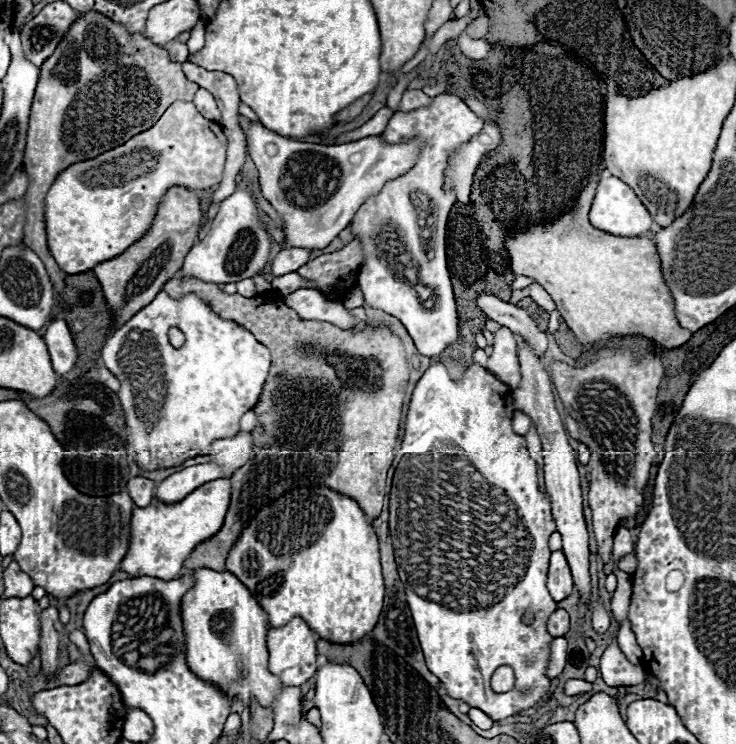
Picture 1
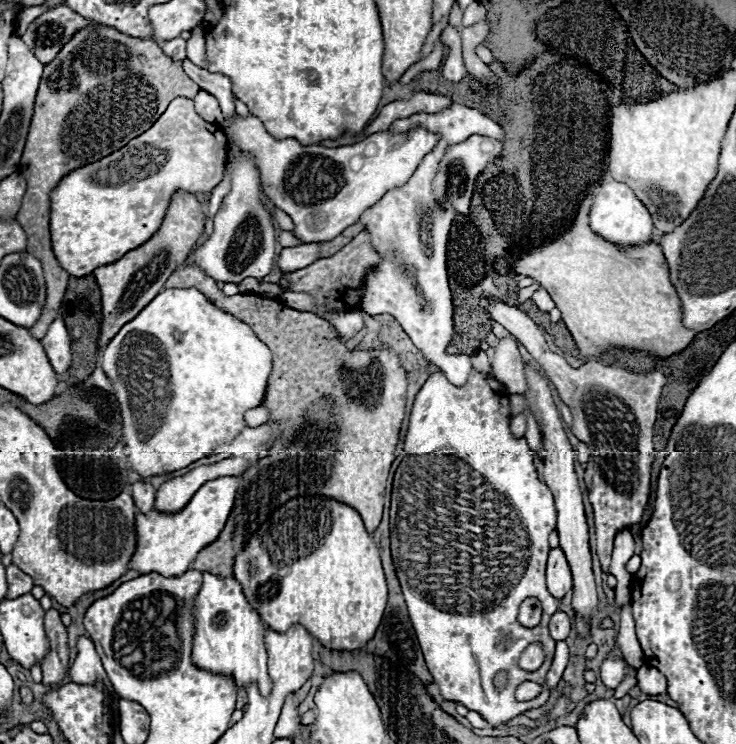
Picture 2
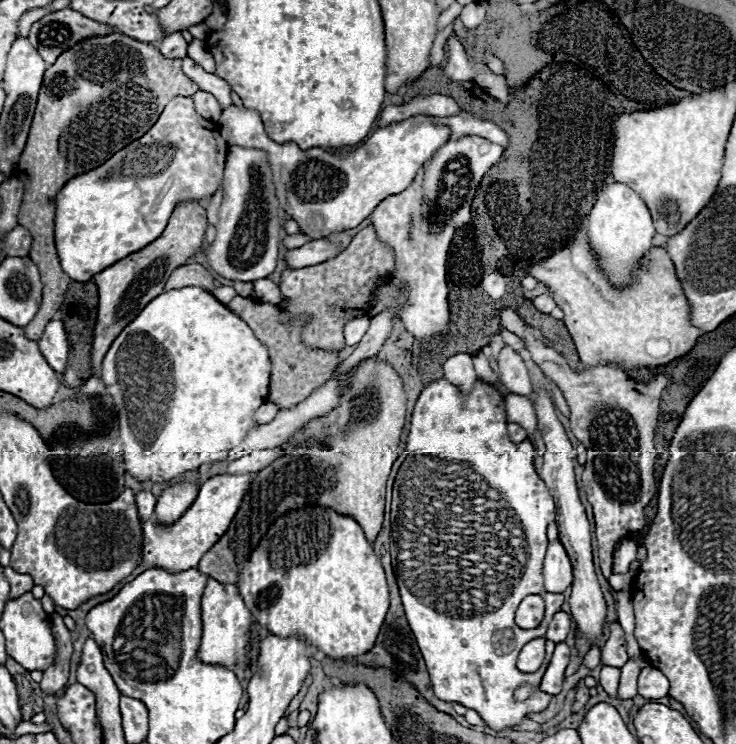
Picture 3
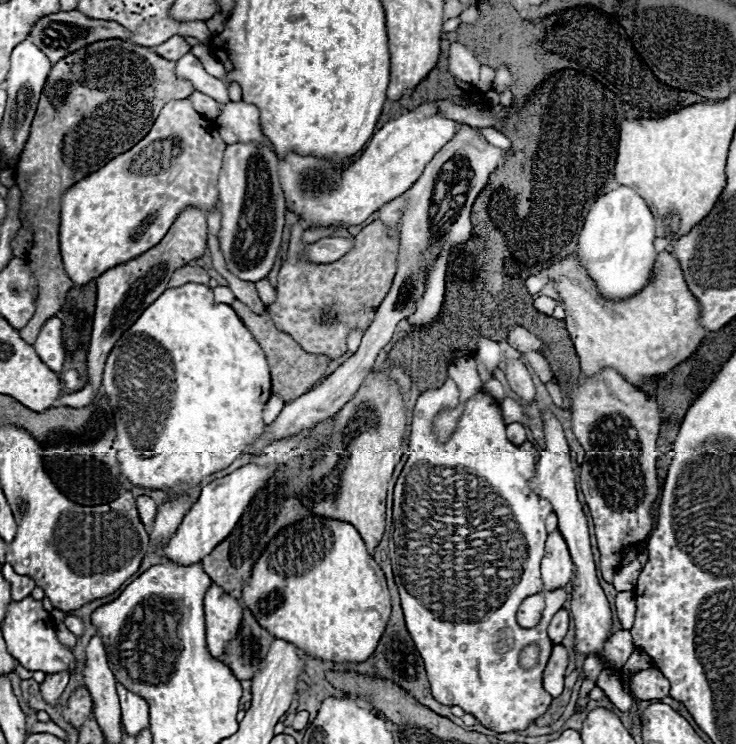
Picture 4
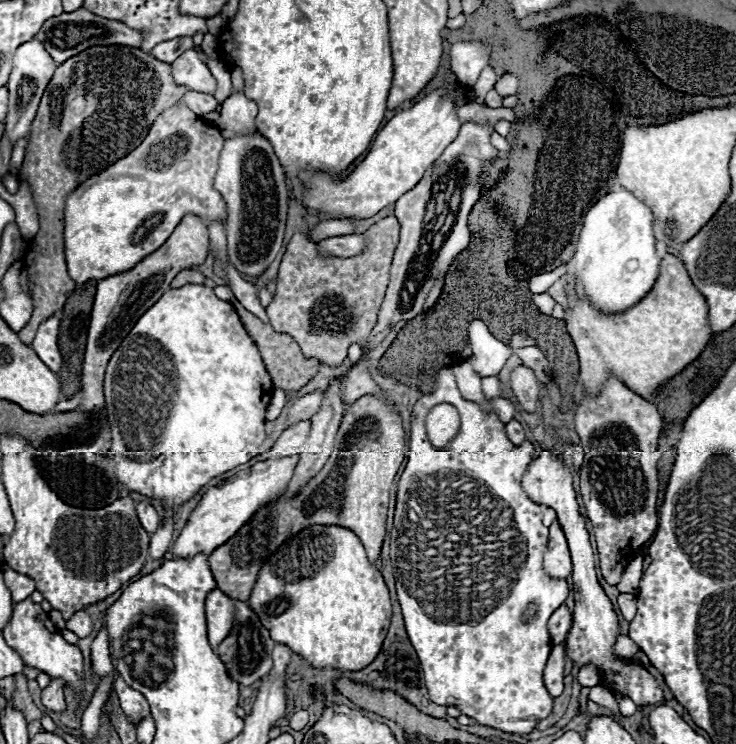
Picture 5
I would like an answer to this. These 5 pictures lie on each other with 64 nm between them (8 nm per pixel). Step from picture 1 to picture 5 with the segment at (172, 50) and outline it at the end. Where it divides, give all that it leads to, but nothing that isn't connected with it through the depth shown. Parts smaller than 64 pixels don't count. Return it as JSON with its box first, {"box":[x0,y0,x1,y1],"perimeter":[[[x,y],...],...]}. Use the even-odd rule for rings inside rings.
{"box":[152,38,194,62],"perimeter":[[[172,38],[168,42],[160,42],[152,48],[152,56],[156,56],[162,62],[174,62],[180,54],[184,54],[186,50],[194,48],[192,38]]]}

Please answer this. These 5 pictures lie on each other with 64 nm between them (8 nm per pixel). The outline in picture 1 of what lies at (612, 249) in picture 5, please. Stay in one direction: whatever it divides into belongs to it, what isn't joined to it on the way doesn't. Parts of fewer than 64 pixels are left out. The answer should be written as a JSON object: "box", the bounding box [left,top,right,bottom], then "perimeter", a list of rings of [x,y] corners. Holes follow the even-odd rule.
{"box":[590,176,652,236],"perimeter":[[[614,176],[600,178],[596,196],[590,208],[590,222],[598,230],[604,230],[616,236],[646,236],[652,228],[652,216],[648,214],[644,204],[636,198],[636,194],[628,184],[624,184],[620,178],[614,178]]]}

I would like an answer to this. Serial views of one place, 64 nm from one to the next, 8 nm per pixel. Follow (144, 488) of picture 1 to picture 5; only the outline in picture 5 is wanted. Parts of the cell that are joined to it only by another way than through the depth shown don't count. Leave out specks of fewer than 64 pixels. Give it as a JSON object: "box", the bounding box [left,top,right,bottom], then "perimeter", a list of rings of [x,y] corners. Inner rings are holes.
{"box":[136,500,160,534],"perimeter":[[[142,500],[140,504],[136,504],[136,512],[140,518],[140,524],[144,526],[144,530],[148,530],[152,534],[152,530],[156,530],[156,526],[160,524],[158,512],[154,510],[154,506],[148,500]]]}

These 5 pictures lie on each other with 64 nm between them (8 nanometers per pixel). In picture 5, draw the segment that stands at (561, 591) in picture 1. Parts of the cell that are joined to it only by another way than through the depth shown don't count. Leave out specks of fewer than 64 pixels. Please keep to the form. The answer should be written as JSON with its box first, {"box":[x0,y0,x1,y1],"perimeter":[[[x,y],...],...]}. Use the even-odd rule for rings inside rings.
{"box":[544,522,572,580],"perimeter":[[[554,522],[550,526],[548,550],[544,554],[544,572],[556,580],[566,580],[572,574],[570,552],[568,552],[566,538],[564,538],[564,532],[558,522]]]}

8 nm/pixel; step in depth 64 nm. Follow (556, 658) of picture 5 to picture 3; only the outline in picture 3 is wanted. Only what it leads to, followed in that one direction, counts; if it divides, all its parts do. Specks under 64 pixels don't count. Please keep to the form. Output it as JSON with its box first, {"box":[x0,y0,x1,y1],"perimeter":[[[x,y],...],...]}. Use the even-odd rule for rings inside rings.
{"box":[538,642,570,694],"perimeter":[[[564,642],[556,644],[556,650],[554,650],[554,656],[552,656],[552,662],[542,678],[542,684],[538,687],[542,692],[548,692],[548,694],[558,694],[562,690],[562,680],[564,680],[564,670],[568,666],[568,658],[570,658],[570,650]]]}

